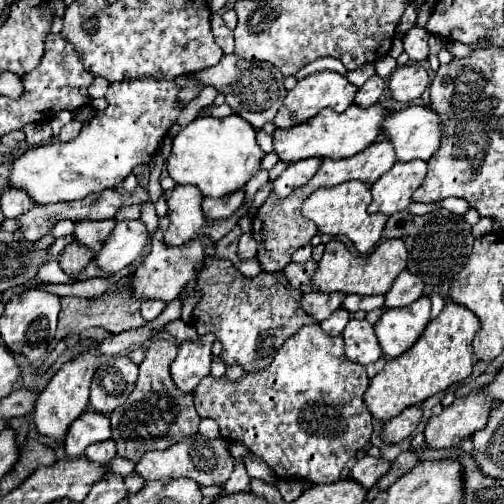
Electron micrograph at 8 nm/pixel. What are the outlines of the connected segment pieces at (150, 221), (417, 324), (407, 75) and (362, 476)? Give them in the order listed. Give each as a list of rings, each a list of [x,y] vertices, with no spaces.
[[[149,199],[141,203],[141,217],[139,219],[147,225],[149,233],[155,233],[155,229],[157,229],[157,215],[155,215],[155,205]]]
[[[419,297],[405,309],[385,309],[379,323],[375,323],[375,333],[379,345],[389,359],[405,353],[423,333],[431,321],[431,301],[429,297]]]
[[[421,65],[397,67],[389,81],[391,99],[399,103],[409,103],[413,99],[419,99],[427,87],[429,87],[429,75]]]
[[[363,455],[363,457],[357,459],[357,463],[353,465],[349,479],[357,481],[357,483],[361,483],[361,487],[369,489],[369,487],[373,487],[373,485],[377,483],[377,479],[379,479],[381,475],[385,475],[385,473],[389,471],[389,467],[391,467],[391,465],[385,463],[385,461],[379,459],[379,457]]]

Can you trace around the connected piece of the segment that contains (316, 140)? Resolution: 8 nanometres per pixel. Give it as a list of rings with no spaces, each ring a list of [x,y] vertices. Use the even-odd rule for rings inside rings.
[[[379,103],[367,109],[351,105],[343,113],[335,113],[333,109],[323,109],[321,113],[317,113],[317,117],[311,117],[309,121],[295,125],[293,129],[275,129],[273,151],[277,153],[279,161],[285,161],[285,163],[297,163],[309,157],[329,157],[329,159],[353,157],[355,153],[369,147],[379,137],[381,121],[385,119],[387,113],[389,111],[381,109]]]

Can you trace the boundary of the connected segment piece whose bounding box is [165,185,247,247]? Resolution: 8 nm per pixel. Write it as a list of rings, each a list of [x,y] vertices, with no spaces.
[[[175,185],[175,189],[165,191],[165,199],[169,207],[167,215],[171,219],[171,225],[165,231],[165,243],[175,247],[185,245],[199,235],[205,235],[217,243],[247,213],[247,209],[241,207],[237,213],[233,213],[233,217],[209,223],[201,211],[203,195],[193,185]]]

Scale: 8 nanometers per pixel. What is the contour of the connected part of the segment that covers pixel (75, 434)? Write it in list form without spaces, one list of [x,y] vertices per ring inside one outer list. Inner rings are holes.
[[[85,411],[77,417],[65,437],[65,453],[69,457],[81,457],[91,443],[111,439],[109,417],[97,411]]]

